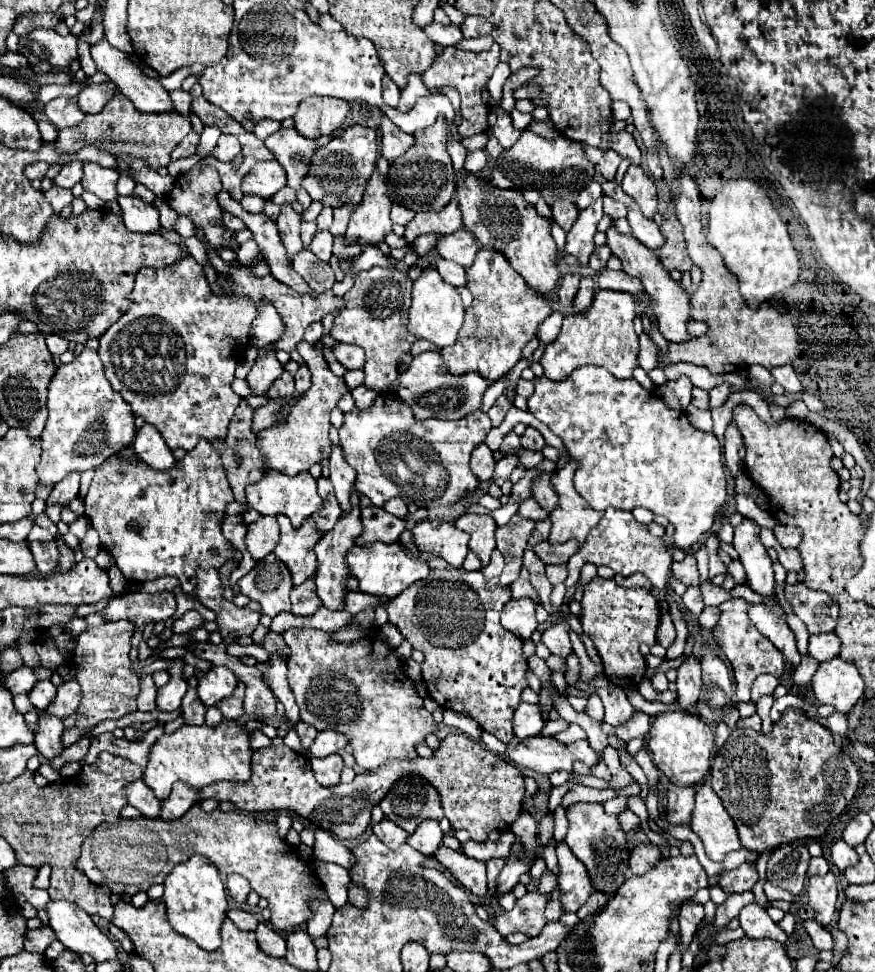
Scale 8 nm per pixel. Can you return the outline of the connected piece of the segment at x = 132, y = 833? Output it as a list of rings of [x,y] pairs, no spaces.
[[[200,805],[190,807],[184,817],[176,821],[164,821],[164,819],[120,819],[118,823],[102,823],[98,825],[86,839],[84,839],[84,851],[78,859],[80,871],[96,885],[108,885],[114,893],[120,895],[134,895],[138,891],[148,891],[152,885],[164,883],[166,875],[182,861],[188,861],[194,853],[200,853],[208,857],[222,875],[238,873],[246,877],[252,885],[252,889],[268,901],[268,909],[272,911],[272,927],[276,927],[278,933],[290,933],[304,925],[312,911],[308,907],[310,899],[316,899],[322,895],[322,885],[314,875],[312,863],[306,863],[300,859],[300,853],[296,847],[288,845],[286,839],[278,835],[278,827],[274,821],[256,821],[250,813],[224,813],[220,809],[214,809],[212,813],[204,813]]]

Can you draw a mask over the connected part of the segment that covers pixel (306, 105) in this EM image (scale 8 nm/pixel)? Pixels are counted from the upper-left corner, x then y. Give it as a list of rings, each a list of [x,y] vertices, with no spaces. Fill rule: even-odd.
[[[304,99],[296,113],[296,131],[308,139],[318,139],[332,135],[340,129],[348,117],[348,103],[342,99]]]

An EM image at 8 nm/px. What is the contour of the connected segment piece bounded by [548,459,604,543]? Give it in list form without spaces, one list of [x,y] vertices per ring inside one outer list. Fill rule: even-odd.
[[[570,459],[550,477],[552,489],[558,495],[558,505],[550,511],[552,521],[552,529],[548,535],[550,543],[566,543],[568,539],[578,539],[580,543],[584,543],[590,529],[596,527],[604,515],[602,511],[594,511],[592,507],[588,507],[588,503],[576,491],[572,481],[576,469],[578,461]]]

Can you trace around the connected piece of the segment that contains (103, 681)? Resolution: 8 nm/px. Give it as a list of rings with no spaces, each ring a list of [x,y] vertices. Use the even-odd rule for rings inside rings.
[[[128,621],[104,623],[100,627],[88,627],[78,637],[76,651],[72,653],[78,681],[82,685],[82,701],[78,707],[78,727],[92,729],[104,719],[120,719],[136,711],[136,697],[140,693],[140,677],[132,673],[130,663],[130,637],[134,635],[134,625]]]

